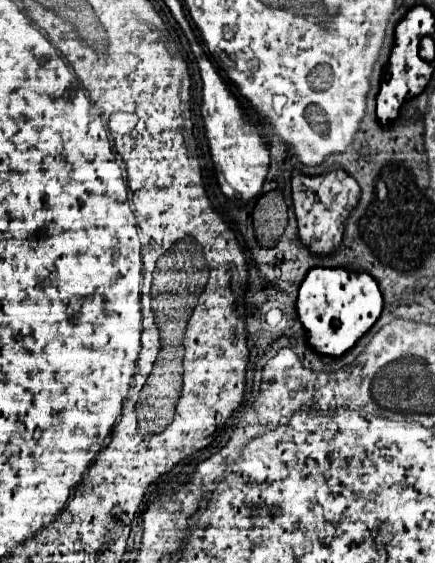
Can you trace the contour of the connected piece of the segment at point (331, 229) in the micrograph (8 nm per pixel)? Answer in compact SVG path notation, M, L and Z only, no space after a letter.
M294 168L290 182L292 182L292 200L298 218L300 240L316 254L330 254L330 250L334 250L342 242L344 222L360 198L360 186L342 168L328 170L320 176L306 176L304 172Z

